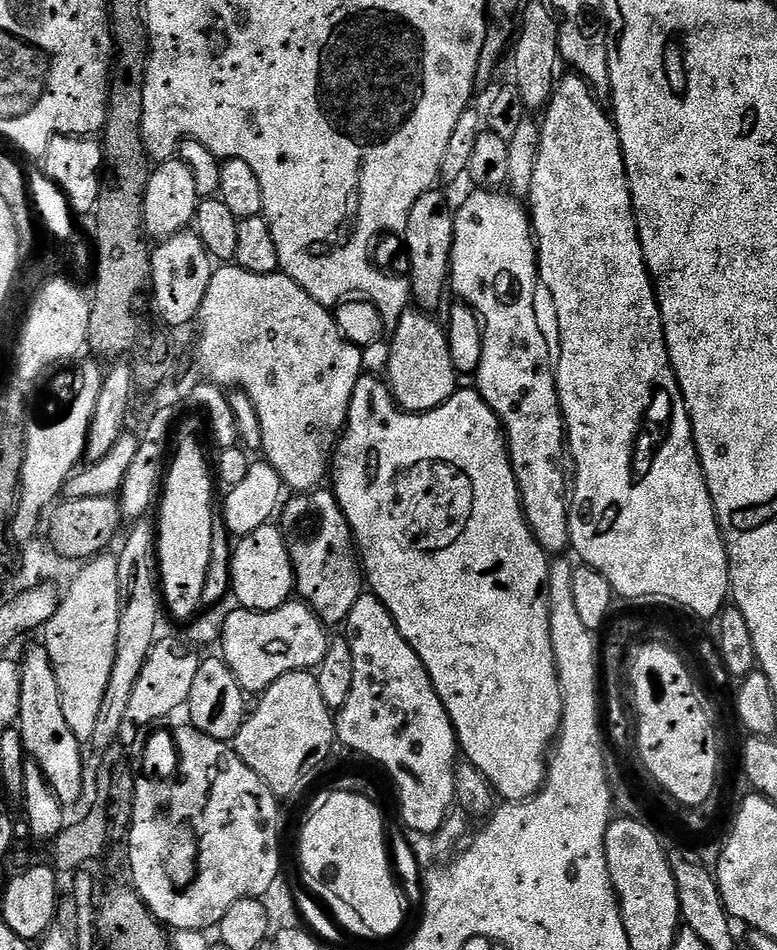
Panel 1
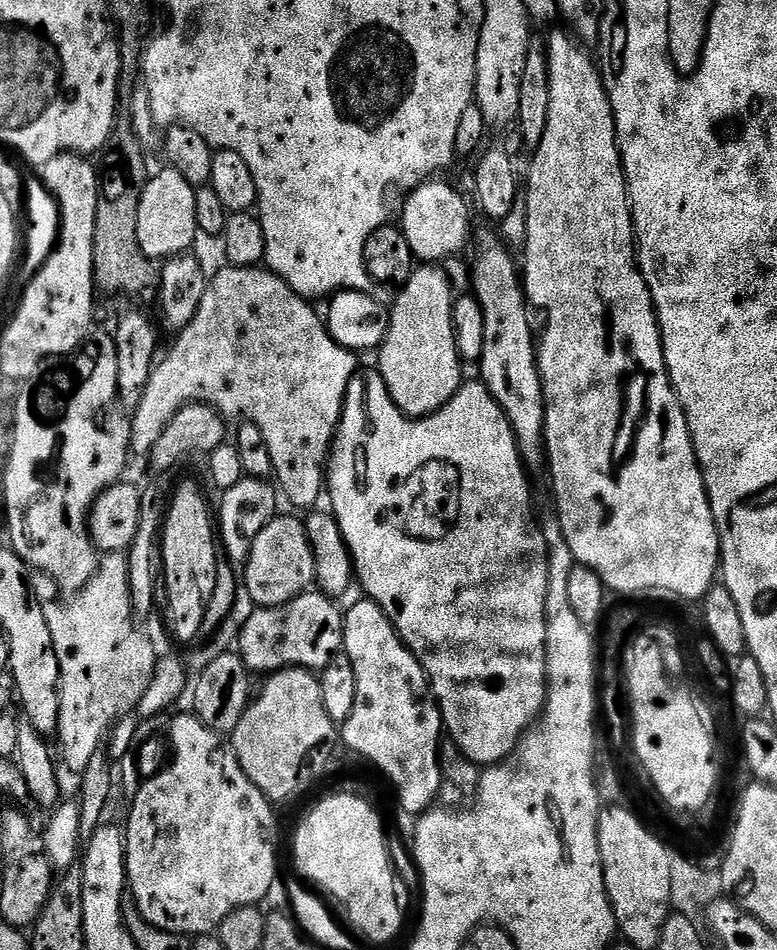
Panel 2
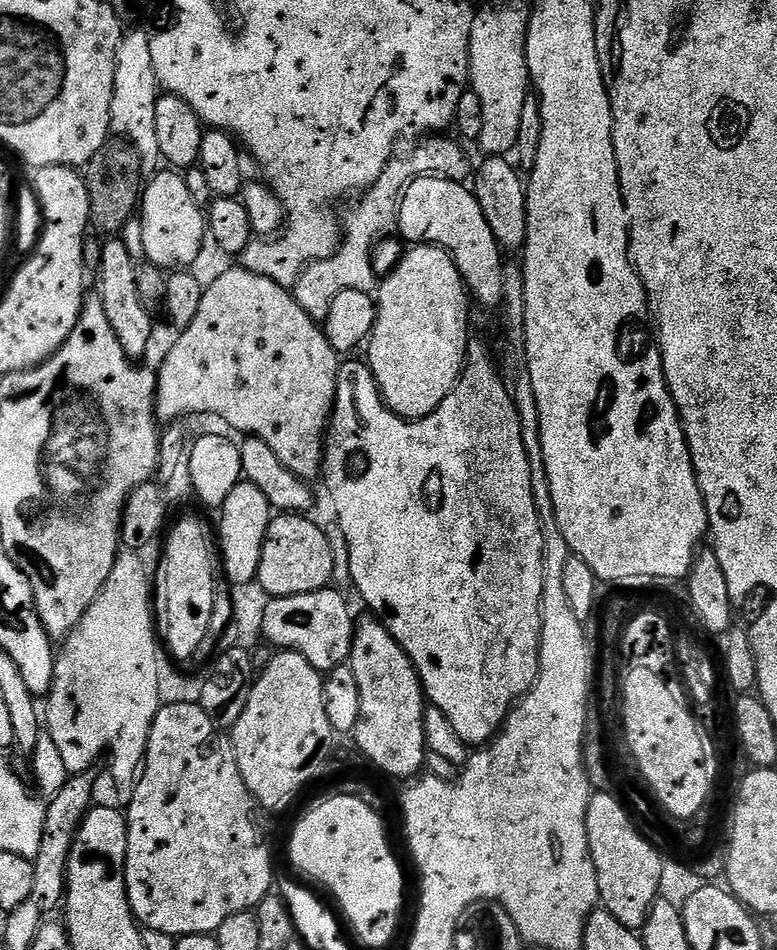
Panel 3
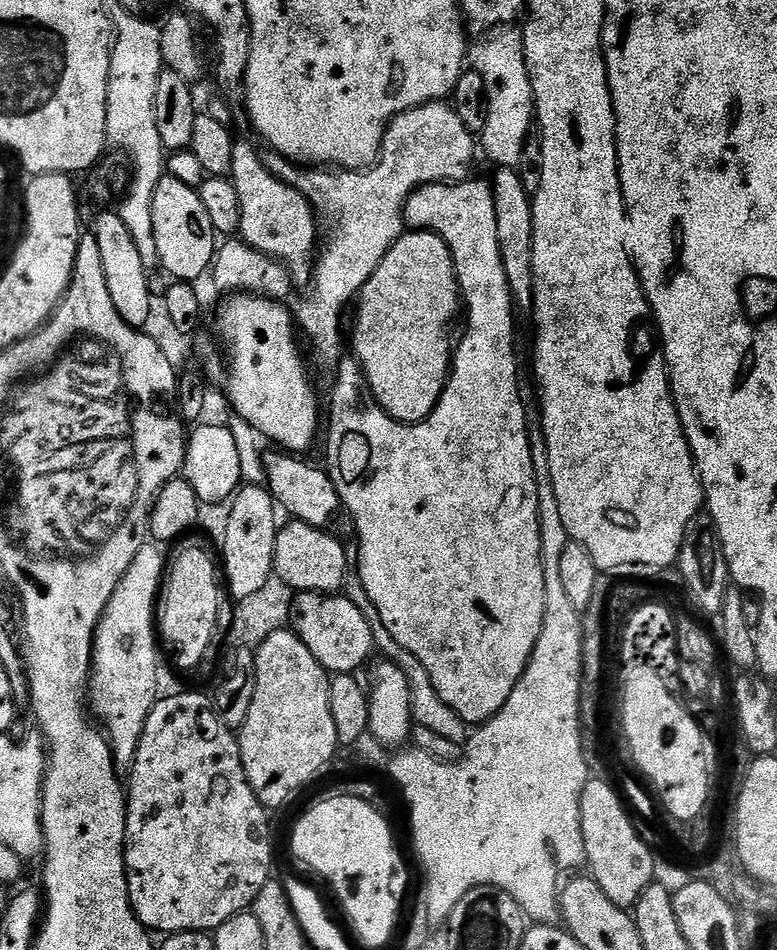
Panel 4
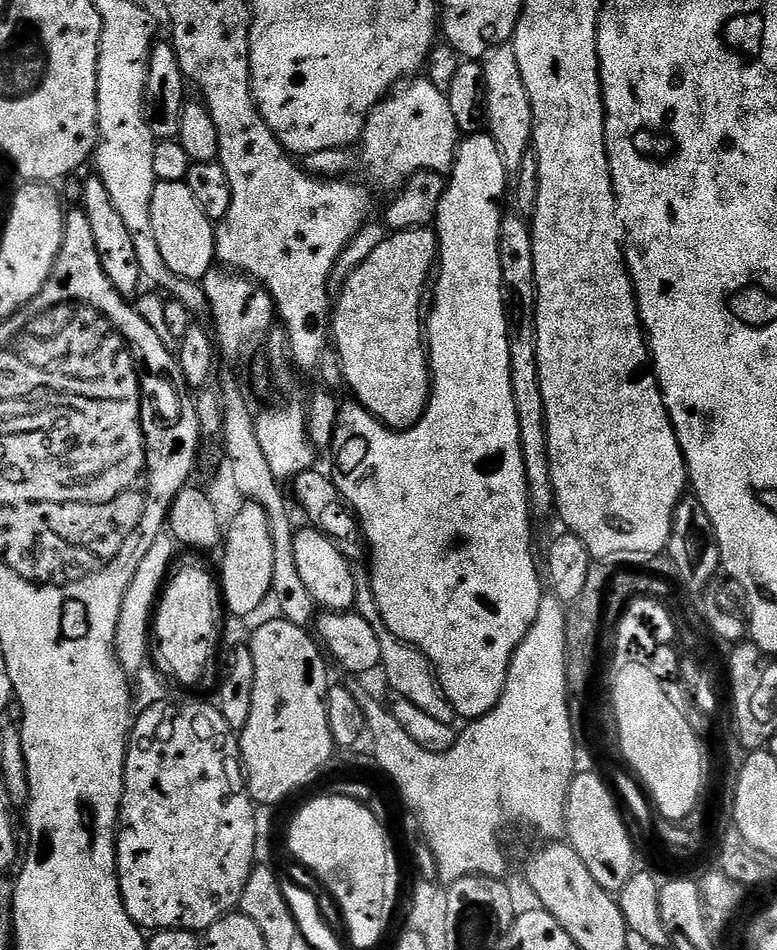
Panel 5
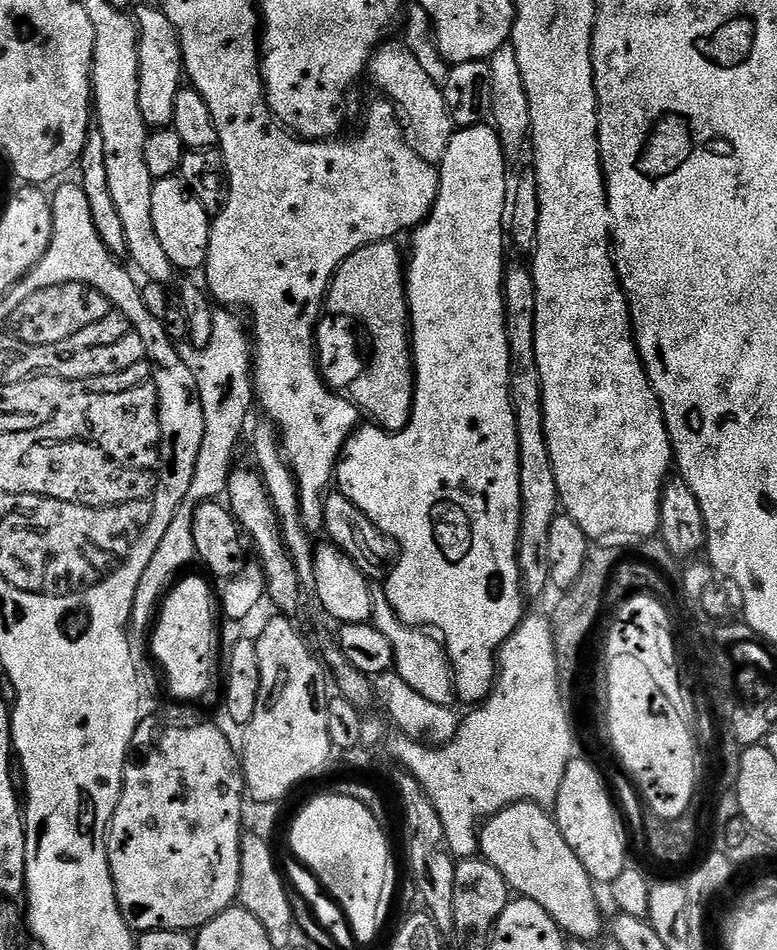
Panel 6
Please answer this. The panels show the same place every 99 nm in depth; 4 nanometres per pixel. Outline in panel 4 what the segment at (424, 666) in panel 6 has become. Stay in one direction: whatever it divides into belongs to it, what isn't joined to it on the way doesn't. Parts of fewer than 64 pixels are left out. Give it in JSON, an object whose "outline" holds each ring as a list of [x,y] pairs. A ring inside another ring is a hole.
{"outline":[[[349,574],[344,579],[344,587],[342,595],[350,602],[354,602],[354,606],[358,606],[358,610],[366,618],[366,623],[370,625],[372,631],[372,642],[377,653],[381,657],[387,658],[403,668],[408,675],[408,685],[410,686],[410,710],[415,727],[425,727],[431,733],[438,734],[441,738],[446,738],[449,742],[454,742],[461,746],[467,744],[470,735],[470,726],[462,718],[458,718],[458,714],[454,714],[454,710],[450,710],[450,706],[446,706],[446,702],[442,702],[442,698],[438,698],[438,690],[434,690],[434,682],[430,682],[430,674],[426,674],[426,670],[420,665],[415,658],[408,652],[404,652],[398,646],[398,642],[394,642],[394,638],[390,638],[390,634],[386,630],[386,626],[382,626],[382,618],[378,618],[378,610],[374,610],[374,602],[370,602],[370,594],[366,594],[366,586],[362,586],[359,575]]]}

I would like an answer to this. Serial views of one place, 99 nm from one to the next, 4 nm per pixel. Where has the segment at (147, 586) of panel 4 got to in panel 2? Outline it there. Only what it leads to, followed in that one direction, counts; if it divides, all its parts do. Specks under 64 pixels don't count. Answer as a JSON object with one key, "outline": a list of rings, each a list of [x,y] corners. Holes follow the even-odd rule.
{"outline":[[[105,552],[99,557],[96,573],[82,591],[75,593],[64,605],[48,604],[46,613],[53,638],[54,653],[60,667],[61,713],[55,735],[60,738],[62,764],[75,774],[82,774],[90,766],[90,757],[111,733],[115,723],[140,705],[146,686],[150,686],[156,669],[156,648],[136,629],[137,617],[133,613],[130,596],[128,558],[122,552]]]}

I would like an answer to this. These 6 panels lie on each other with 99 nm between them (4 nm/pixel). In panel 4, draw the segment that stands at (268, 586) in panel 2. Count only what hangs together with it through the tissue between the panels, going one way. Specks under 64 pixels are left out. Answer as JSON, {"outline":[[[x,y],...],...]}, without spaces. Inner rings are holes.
{"outline":[[[292,520],[276,533],[274,550],[274,576],[297,593],[323,592],[336,594],[344,587],[344,579],[349,576],[348,556],[344,548],[332,537],[331,531],[315,528],[301,520]]]}

